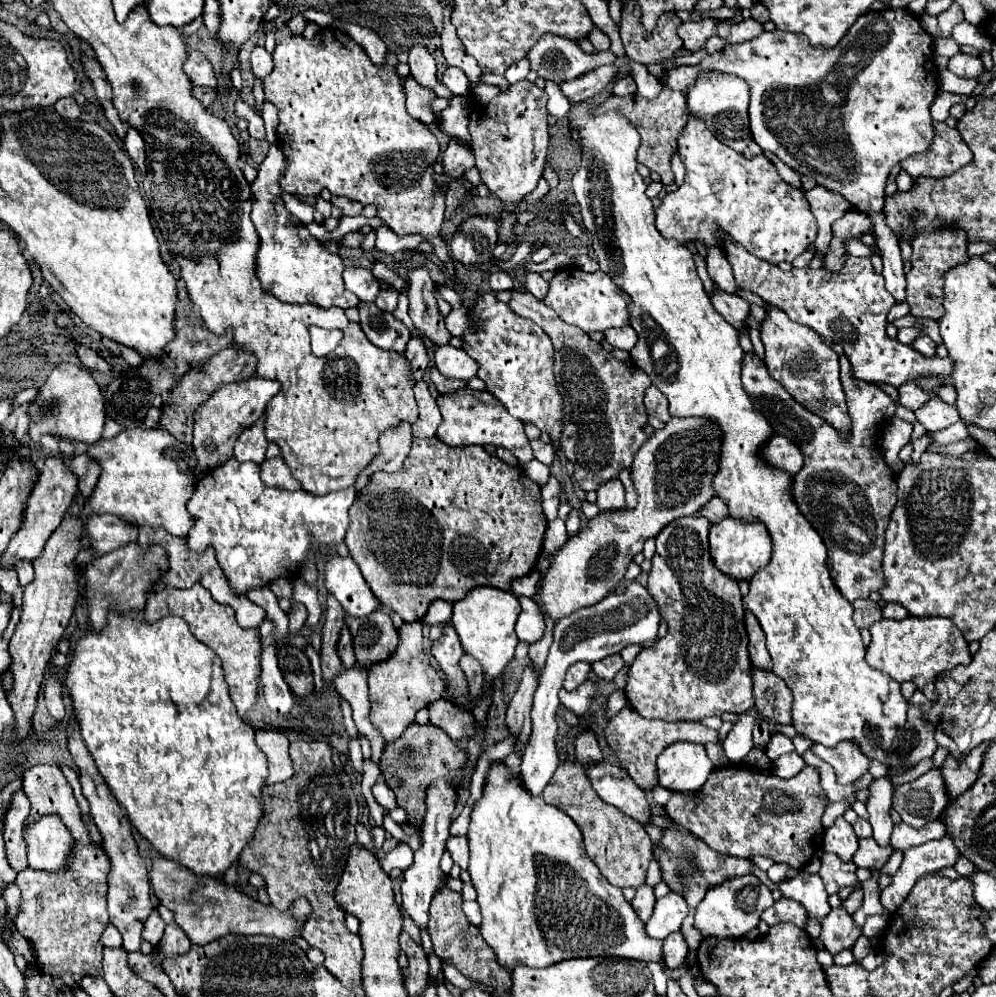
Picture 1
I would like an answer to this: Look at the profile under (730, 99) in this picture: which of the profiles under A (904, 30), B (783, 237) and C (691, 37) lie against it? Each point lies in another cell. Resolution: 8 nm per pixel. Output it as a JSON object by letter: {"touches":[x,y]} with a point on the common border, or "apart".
{"A":{"touches":[740,79]},"B":{"touches":[715,134]},"C":"apart"}

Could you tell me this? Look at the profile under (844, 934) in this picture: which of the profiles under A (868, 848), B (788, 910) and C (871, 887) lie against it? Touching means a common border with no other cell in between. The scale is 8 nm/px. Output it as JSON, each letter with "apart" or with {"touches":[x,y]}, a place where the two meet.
{"A":"apart","B":"apart","C":{"touches":[855,922]}}

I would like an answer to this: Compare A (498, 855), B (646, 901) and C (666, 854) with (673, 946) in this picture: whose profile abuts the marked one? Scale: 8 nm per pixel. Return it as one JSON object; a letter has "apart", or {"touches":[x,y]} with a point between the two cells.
{"A":{"touches":[664,958]},"B":"apart","C":{"touches":[685,939]}}

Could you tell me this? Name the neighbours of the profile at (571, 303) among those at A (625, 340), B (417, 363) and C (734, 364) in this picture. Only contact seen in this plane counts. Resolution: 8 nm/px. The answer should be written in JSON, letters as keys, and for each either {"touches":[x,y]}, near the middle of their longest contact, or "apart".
{"A":{"touches":[616,327]},"B":"apart","C":{"touches":[619,288]}}

